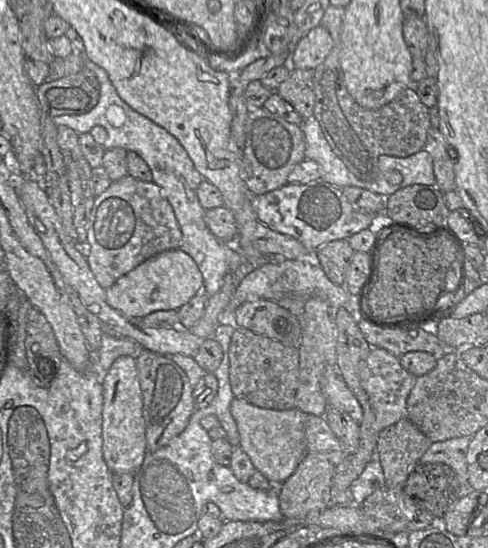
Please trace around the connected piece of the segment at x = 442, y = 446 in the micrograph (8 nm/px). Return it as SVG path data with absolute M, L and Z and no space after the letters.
M462 436L433 442L422 455L419 463L447 464L458 474L459 480L467 484L467 451L470 441L470 436Z

